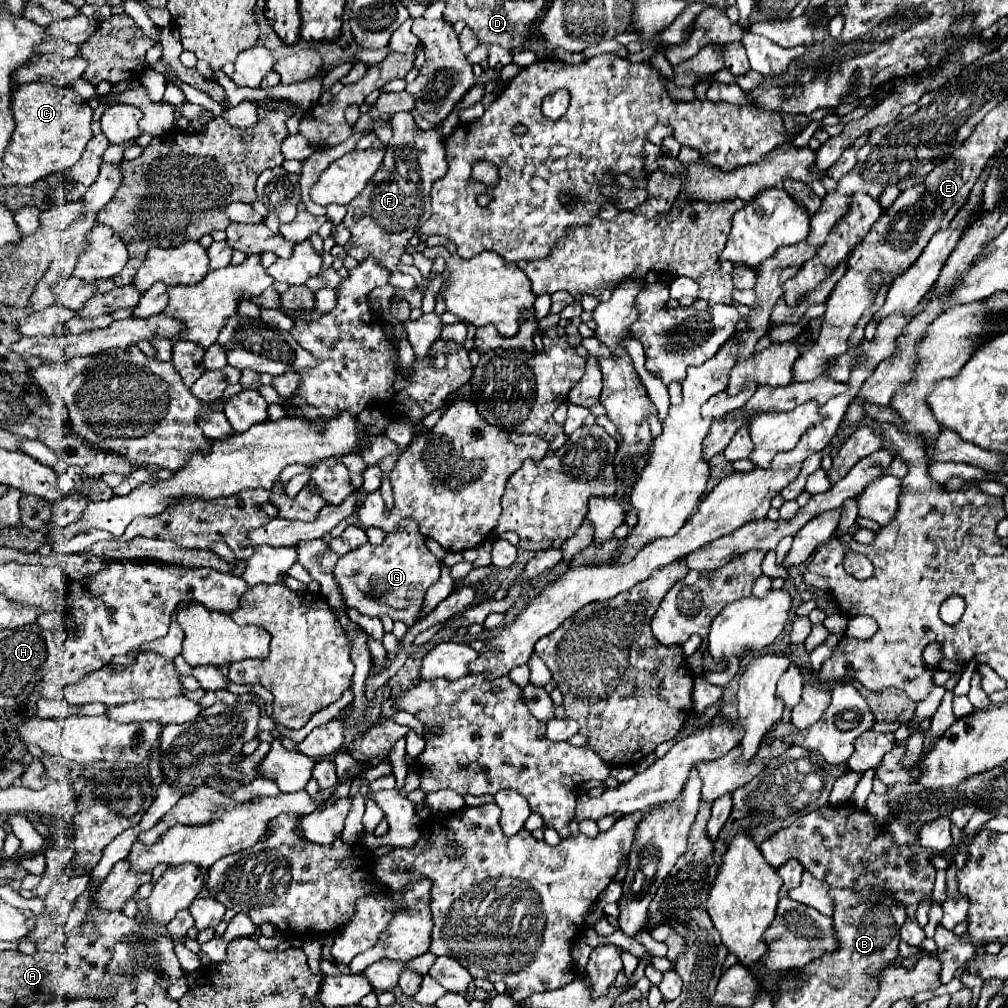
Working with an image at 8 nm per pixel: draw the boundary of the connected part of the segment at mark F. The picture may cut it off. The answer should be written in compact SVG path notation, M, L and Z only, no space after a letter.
M399 112L389 118L393 128L393 138L385 146L385 158L377 174L369 180L361 194L357 194L347 206L345 226L351 232L345 252L355 260L365 260L365 256L377 256L379 264L393 270L391 284L403 290L413 290L415 280L403 274L397 264L409 238L427 222L431 216L431 186L435 180L447 174L445 144L435 130L421 130L409 112Z

